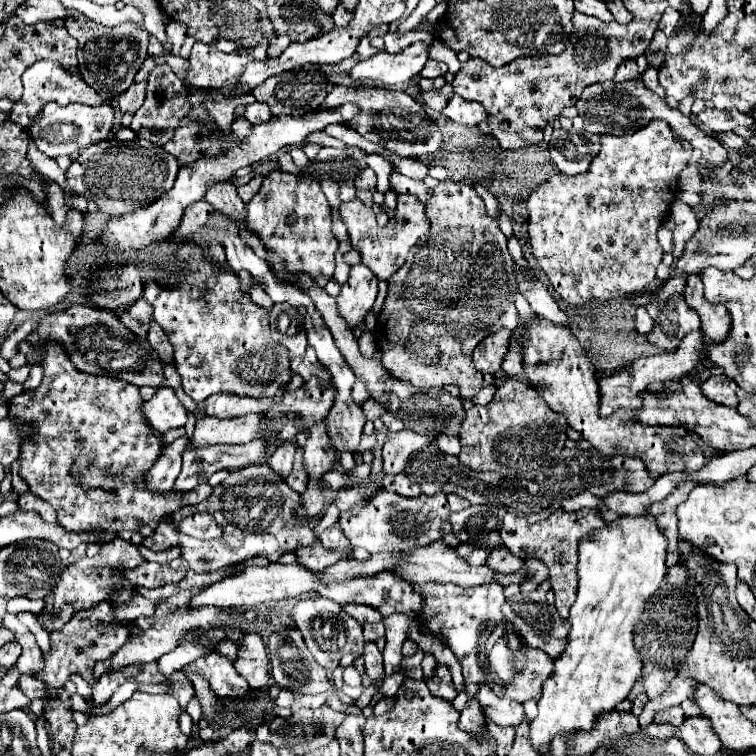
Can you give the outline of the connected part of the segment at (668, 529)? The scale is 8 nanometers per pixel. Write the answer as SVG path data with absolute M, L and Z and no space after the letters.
M681 481L663 501L655 503L651 507L651 513L657 517L659 529L661 533L669 539L669 547L667 547L667 567L671 567L673 563L679 561L679 537L677 537L677 521L675 521L675 509L679 503L683 503L687 499L687 493L695 487L697 483L693 481Z

